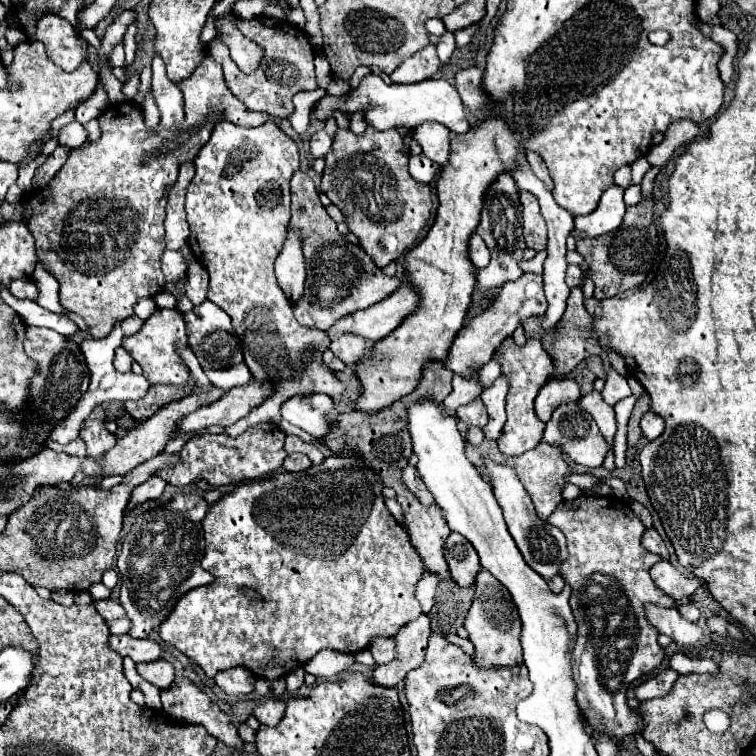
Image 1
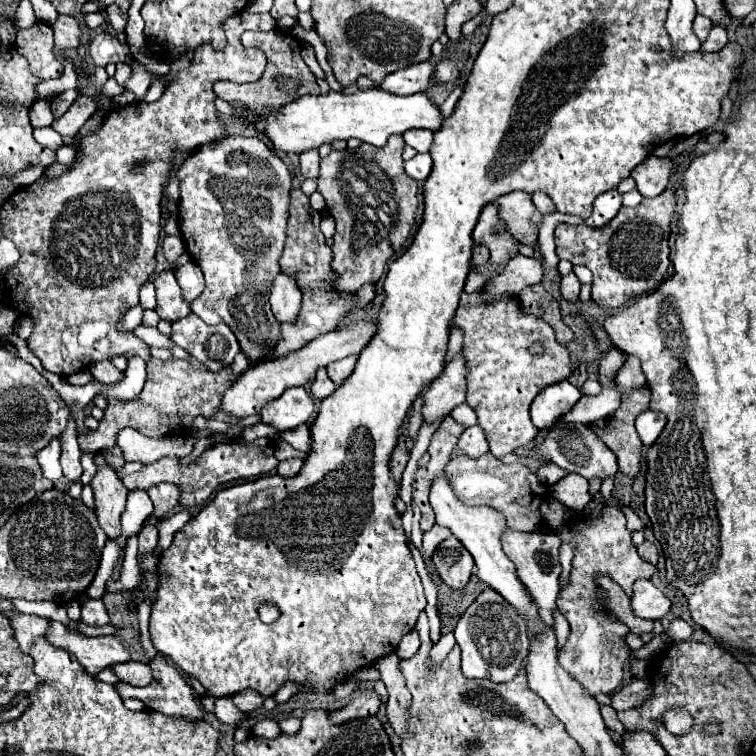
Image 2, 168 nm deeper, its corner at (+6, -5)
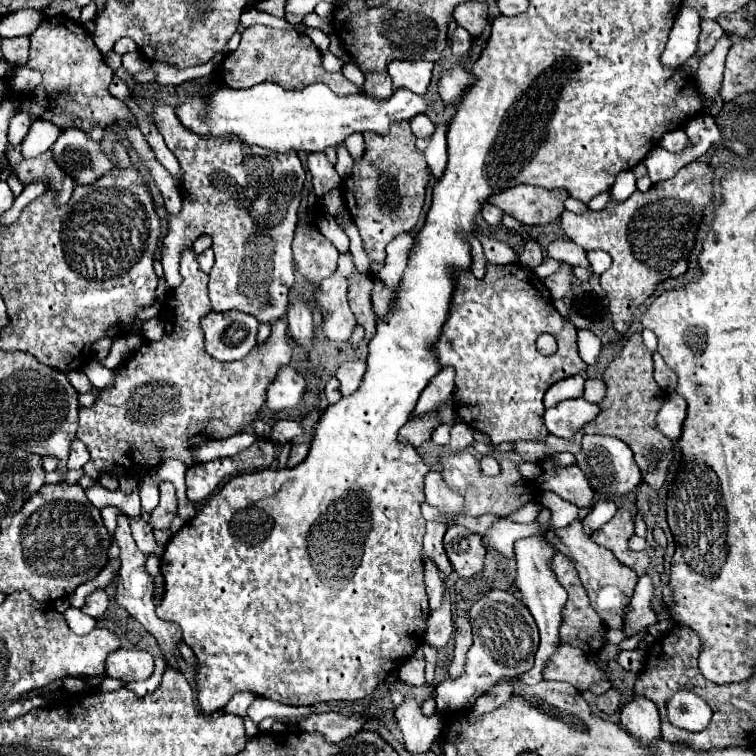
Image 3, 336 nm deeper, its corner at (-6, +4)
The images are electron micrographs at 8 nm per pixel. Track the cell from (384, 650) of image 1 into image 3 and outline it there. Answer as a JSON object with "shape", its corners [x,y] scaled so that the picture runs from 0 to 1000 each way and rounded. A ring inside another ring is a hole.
{"shape":[[[537,917],[521,946],[534,972],[534,985],[542,996],[563,996],[585,970],[587,954],[579,946],[563,948],[545,917]]]}

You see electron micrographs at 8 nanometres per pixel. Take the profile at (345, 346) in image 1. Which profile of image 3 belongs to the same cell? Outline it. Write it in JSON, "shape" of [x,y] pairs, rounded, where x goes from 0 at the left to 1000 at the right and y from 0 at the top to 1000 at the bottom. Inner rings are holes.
{"shape":[[[468,475],[468,478],[458,478],[447,485],[444,499],[450,504],[450,517],[452,522],[463,522],[471,517],[471,512],[479,504],[479,496],[484,491],[484,478],[481,475]]]}

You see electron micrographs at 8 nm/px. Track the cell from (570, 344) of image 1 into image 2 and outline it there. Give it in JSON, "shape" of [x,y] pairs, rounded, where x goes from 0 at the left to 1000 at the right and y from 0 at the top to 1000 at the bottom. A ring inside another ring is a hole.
{"shape":[[[717,376],[696,378],[688,386],[688,399],[690,399],[690,407],[696,415],[709,415],[733,434],[741,455],[751,455],[757,450],[757,437],[743,426],[738,399],[730,394],[730,389],[725,389],[717,381]]]}

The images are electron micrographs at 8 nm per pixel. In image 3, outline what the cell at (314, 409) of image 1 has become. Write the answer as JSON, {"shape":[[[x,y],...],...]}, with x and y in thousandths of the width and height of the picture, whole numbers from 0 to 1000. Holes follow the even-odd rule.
{"shape":[[[381,483],[368,491],[362,507],[354,512],[352,536],[360,544],[386,541],[402,530],[402,522],[405,522],[405,501],[389,485]]]}

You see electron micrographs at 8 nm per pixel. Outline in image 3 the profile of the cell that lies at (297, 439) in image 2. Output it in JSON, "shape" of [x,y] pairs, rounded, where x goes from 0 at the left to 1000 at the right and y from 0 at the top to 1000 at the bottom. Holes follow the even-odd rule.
{"shape":[[[365,557],[360,565],[360,575],[357,581],[362,586],[376,586],[376,583],[386,583],[389,578],[402,575],[402,565],[397,557]]]}

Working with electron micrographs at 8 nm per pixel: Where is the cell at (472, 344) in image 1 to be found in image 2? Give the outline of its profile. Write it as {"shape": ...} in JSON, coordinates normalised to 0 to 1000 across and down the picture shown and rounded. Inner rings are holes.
{"shape":[[[606,468],[561,519],[561,558],[587,556],[616,526],[616,479]]]}

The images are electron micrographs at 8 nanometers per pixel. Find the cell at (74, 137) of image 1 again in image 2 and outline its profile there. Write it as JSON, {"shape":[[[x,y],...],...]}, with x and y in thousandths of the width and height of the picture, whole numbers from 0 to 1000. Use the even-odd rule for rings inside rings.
{"shape":[[[61,167],[61,169],[45,169],[45,185],[53,193],[66,196],[66,198],[77,198],[82,193],[82,180],[71,169],[66,169],[66,167]]]}

